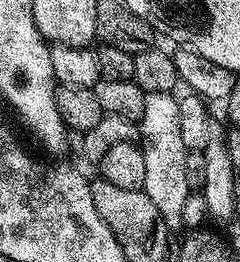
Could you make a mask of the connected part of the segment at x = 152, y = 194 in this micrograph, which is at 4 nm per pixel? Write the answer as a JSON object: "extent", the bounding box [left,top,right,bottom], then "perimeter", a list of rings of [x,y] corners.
{"extent":[137,93,193,228],"perimeter":[[[145,93],[145,116],[137,124],[141,135],[141,145],[145,156],[145,184],[143,191],[157,204],[157,212],[175,228],[181,223],[181,207],[193,192],[193,187],[185,177],[185,156],[187,149],[181,141],[181,127],[177,116],[179,98],[174,93]]]}

